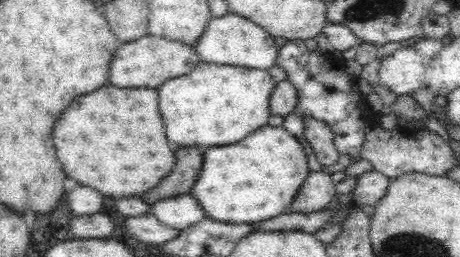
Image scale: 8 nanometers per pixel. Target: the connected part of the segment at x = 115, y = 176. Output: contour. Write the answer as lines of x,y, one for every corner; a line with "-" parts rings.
104,84
104,87
76,97
68,105
68,109
60,115
52,129
52,141
56,147
56,155
62,163
62,169
68,177
76,179
80,185
88,185
98,189
104,195
121,198
138,196
153,188
164,173
170,173
170,167
176,163
174,145
168,145
162,117
160,117
160,104
158,104
157,89
118,88

